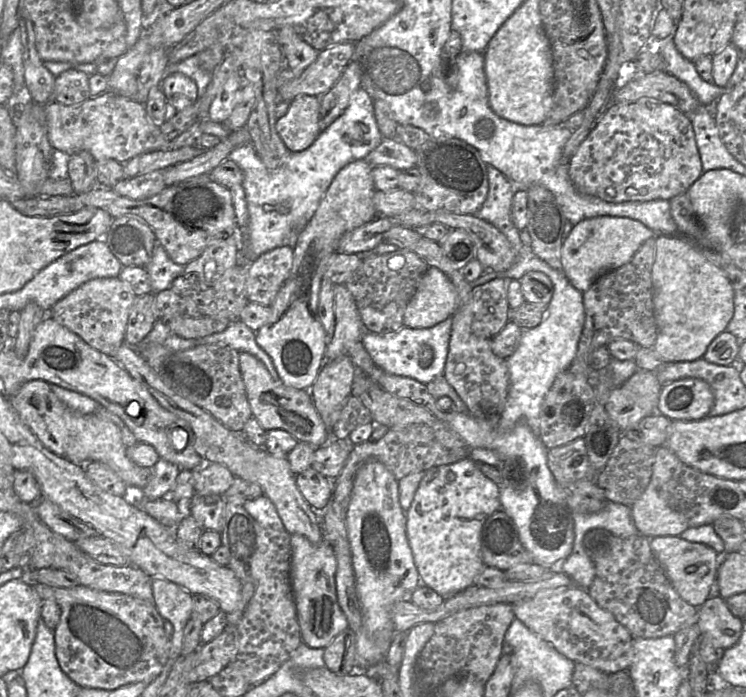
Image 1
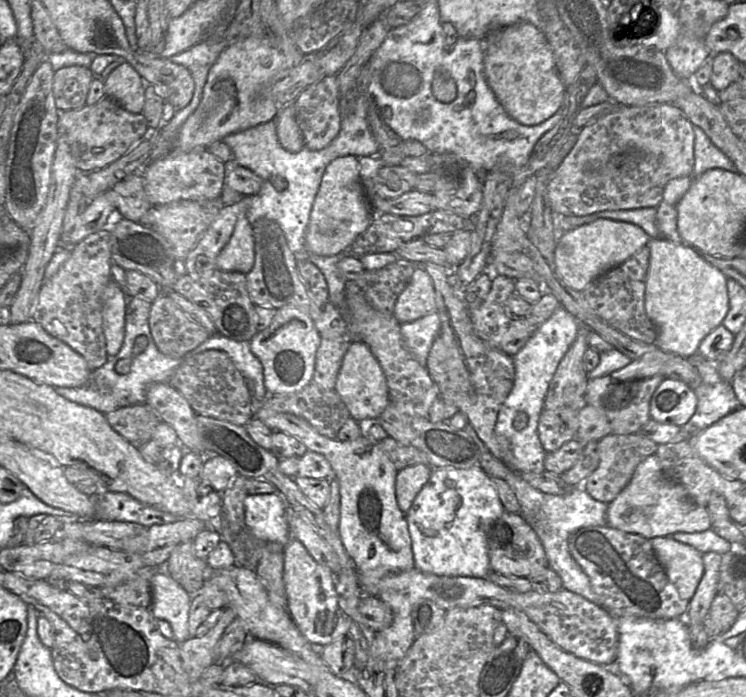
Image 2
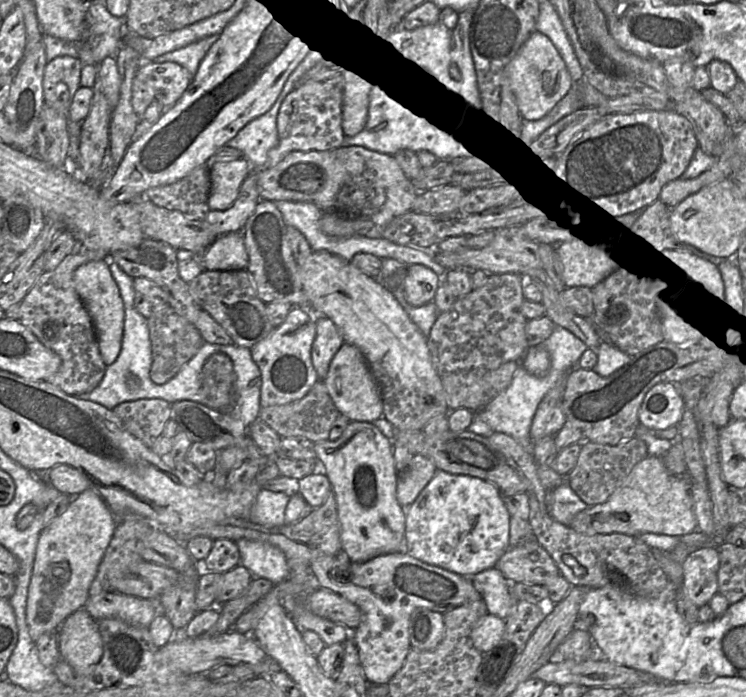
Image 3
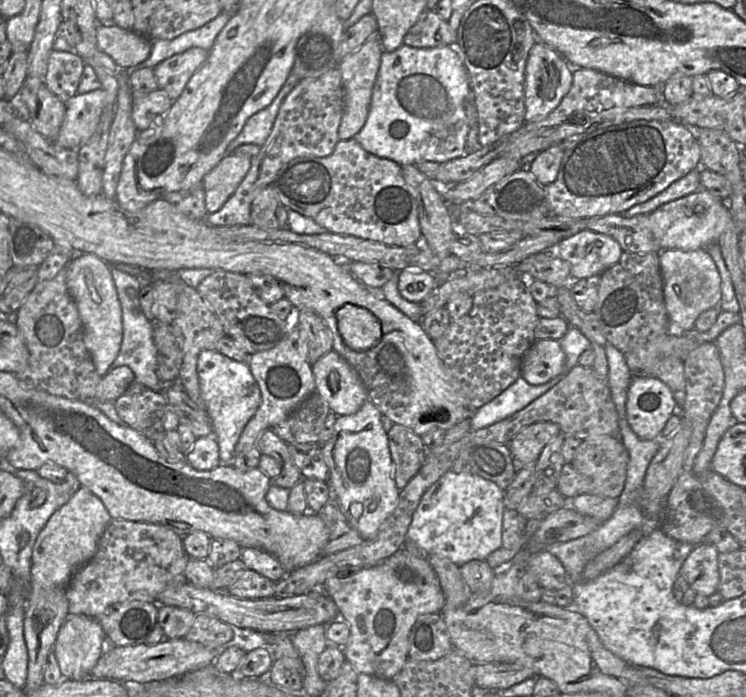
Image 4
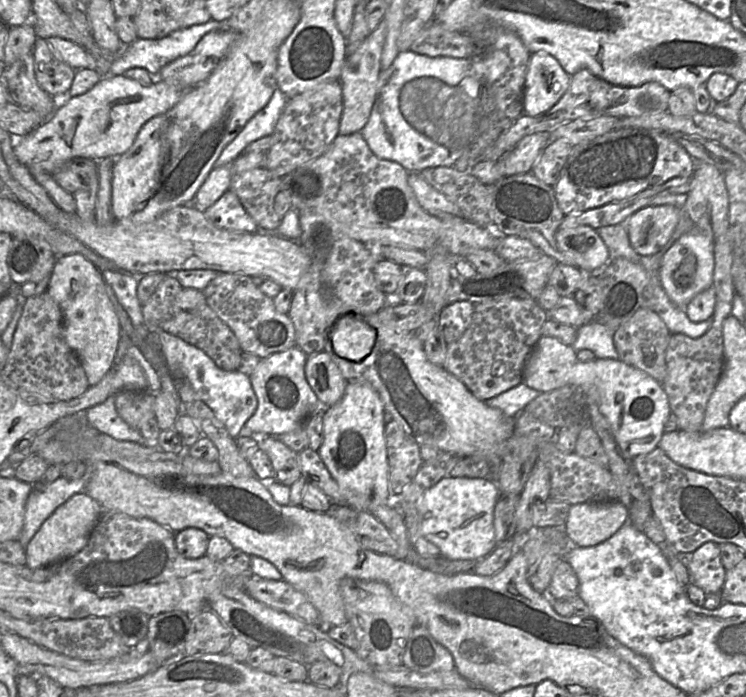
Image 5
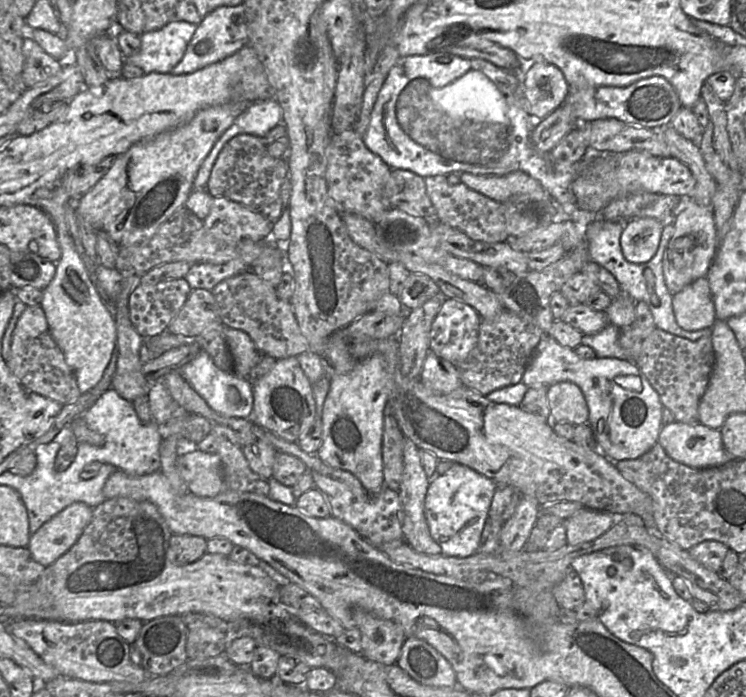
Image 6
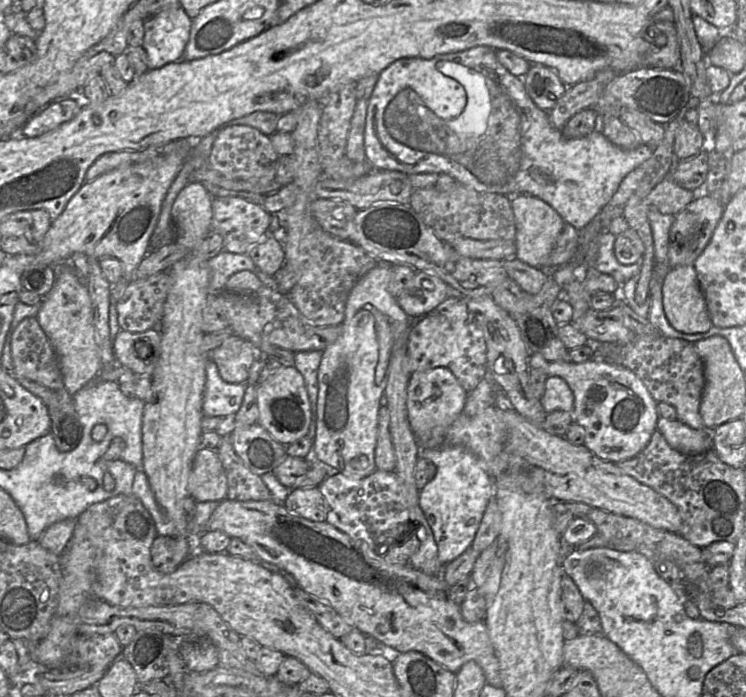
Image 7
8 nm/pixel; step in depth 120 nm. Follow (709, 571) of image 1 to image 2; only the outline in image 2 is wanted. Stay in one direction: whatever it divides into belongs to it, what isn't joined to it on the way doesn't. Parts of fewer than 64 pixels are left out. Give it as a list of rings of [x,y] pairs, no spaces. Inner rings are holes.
[[[671,536],[651,540],[654,552],[680,596],[690,600],[704,573],[703,554]]]

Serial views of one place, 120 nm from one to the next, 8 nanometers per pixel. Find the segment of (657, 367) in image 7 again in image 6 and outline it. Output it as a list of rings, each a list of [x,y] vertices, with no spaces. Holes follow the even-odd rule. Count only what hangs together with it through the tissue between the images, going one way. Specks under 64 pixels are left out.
[[[656,328],[651,335],[643,341],[641,353],[633,362],[656,390],[663,406],[673,413],[677,422],[685,424],[699,423],[699,403],[707,389],[715,363],[715,353],[711,335],[705,335],[697,341],[691,341]]]

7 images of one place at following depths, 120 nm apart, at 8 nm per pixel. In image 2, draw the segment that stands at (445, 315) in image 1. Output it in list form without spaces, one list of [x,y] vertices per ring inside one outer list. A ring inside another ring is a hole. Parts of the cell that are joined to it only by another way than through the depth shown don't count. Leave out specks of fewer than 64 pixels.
[[[418,267],[397,299],[394,315],[402,324],[437,310],[434,283],[429,273]]]

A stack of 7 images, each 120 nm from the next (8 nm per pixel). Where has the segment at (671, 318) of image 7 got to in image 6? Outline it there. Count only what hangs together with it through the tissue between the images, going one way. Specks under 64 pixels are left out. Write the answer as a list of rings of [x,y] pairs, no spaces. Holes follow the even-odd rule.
[[[700,277],[672,295],[677,324],[686,331],[713,327],[717,321],[712,293],[706,277]]]

